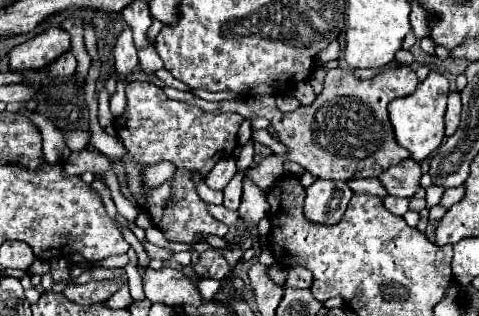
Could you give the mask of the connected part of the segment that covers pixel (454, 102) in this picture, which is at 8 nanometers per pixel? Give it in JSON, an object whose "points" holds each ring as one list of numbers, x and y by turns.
{"points":[[449,92,447,112,445,112,445,134,447,136,457,130,459,114,461,114,461,96,459,96,459,92]]}

